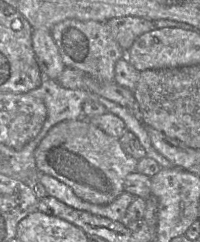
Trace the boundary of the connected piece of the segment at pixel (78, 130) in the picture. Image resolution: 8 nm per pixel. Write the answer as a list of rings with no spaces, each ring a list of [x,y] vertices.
[[[85,118],[53,126],[36,148],[34,157],[39,172],[55,177],[69,186],[78,198],[96,205],[110,204],[121,195],[126,176],[136,172],[138,163],[125,153],[119,139]]]

